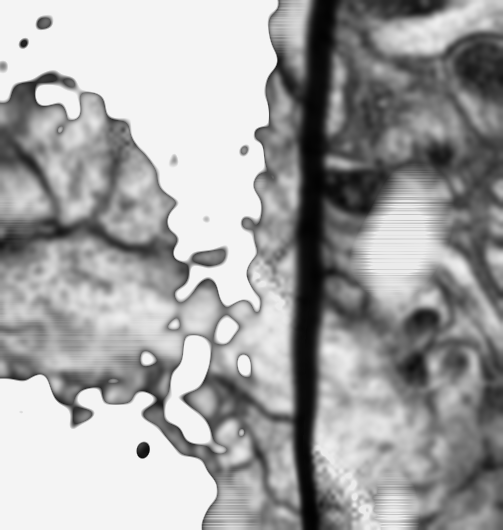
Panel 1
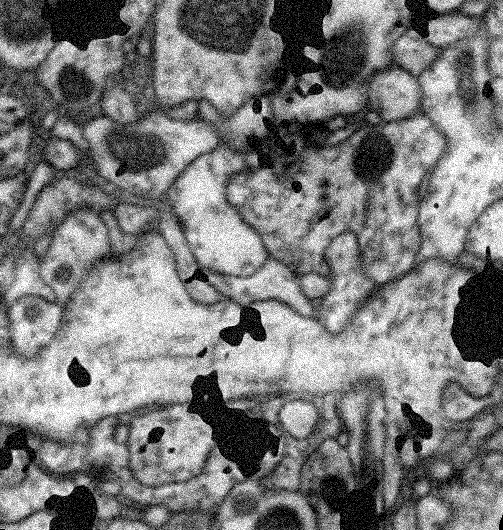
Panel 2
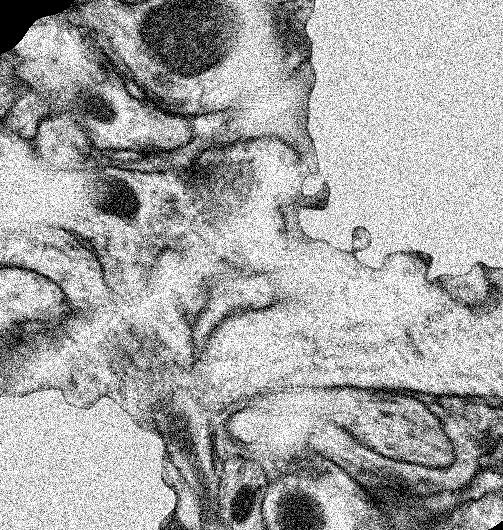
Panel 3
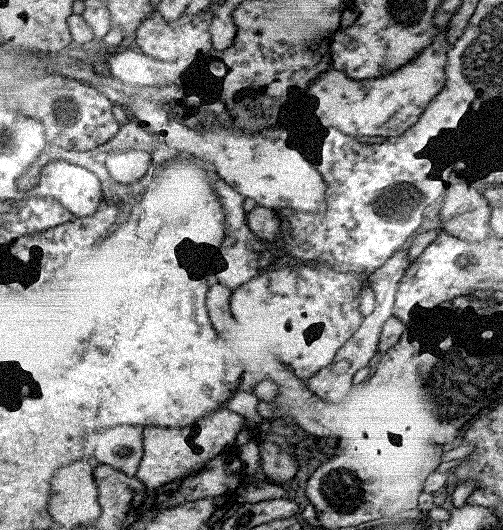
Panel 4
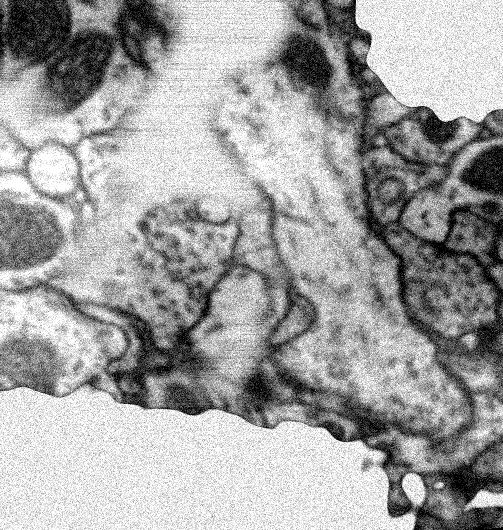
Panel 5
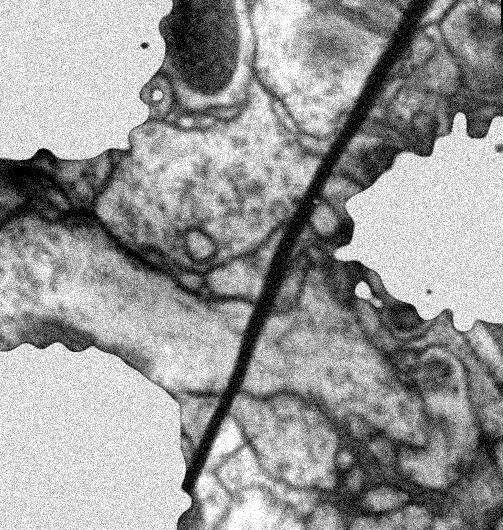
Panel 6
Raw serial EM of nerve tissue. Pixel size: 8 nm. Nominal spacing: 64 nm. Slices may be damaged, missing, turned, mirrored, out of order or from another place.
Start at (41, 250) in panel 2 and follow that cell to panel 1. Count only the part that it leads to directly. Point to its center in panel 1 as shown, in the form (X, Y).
(463, 330)

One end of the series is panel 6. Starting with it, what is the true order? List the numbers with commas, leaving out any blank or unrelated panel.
6, 5, 1, 2, 3, 4

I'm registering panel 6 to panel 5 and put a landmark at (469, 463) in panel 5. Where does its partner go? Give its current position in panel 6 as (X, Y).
(470, 446)

